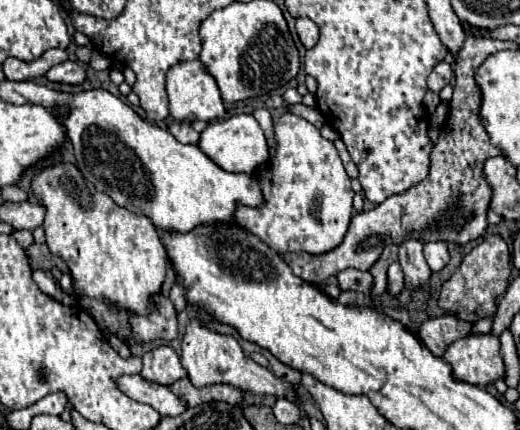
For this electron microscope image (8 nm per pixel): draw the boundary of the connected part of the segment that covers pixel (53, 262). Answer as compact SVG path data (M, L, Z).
M31 244L27 248L27 256L31 260L33 270L51 270L51 266L55 266L67 272L67 264L59 256L53 256L45 244Z

